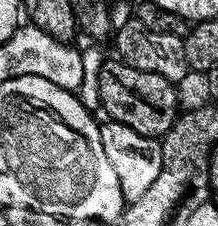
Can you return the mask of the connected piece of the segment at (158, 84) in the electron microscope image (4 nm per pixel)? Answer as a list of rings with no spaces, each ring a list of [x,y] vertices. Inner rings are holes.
[[[106,59],[99,71],[99,99],[104,116],[111,121],[118,121],[139,135],[160,139],[173,126],[179,116],[177,93],[174,82],[163,79],[151,71],[139,71],[125,65],[120,59]]]

